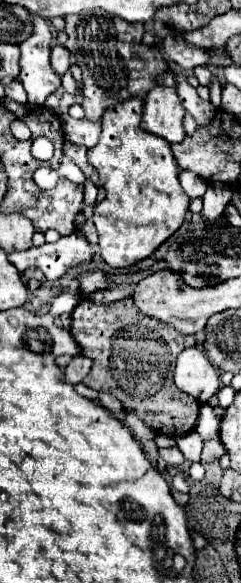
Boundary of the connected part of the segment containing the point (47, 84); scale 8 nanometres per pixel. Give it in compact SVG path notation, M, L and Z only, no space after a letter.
M35 18L35 30L33 36L27 38L21 48L21 74L19 80L29 96L31 106L43 106L47 96L53 94L57 88L61 88L61 74L57 74L51 68L49 52L51 52L51 32L49 24L39 18Z

